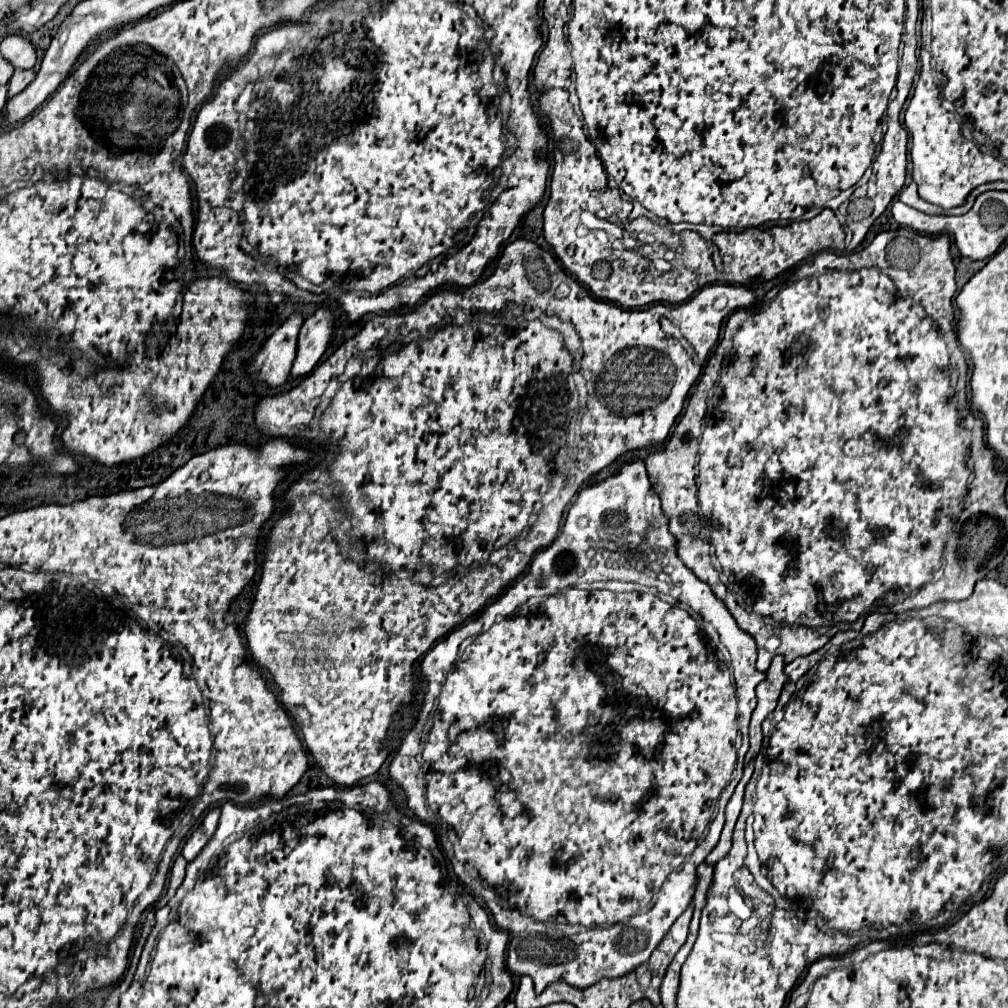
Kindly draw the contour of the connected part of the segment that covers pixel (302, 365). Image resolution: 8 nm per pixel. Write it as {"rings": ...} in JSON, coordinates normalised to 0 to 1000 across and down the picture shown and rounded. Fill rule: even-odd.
{"rings":[[[317,306],[298,325],[294,357],[290,361],[286,377],[306,373],[312,367],[312,363],[315,361],[325,343],[327,333],[329,333],[329,310],[325,306]]]}

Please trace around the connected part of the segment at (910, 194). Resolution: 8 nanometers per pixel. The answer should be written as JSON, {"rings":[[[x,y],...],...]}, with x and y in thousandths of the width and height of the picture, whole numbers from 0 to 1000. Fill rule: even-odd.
{"rings":[[[903,181],[903,183],[895,188],[895,192],[893,192],[891,198],[897,200],[897,202],[901,202],[903,206],[909,206],[909,208],[917,210],[917,212],[938,212],[938,210],[940,210],[940,208],[937,208],[937,206],[933,206],[933,204],[927,204],[927,202],[917,200],[917,198],[911,194],[911,190],[909,190],[909,183],[907,183],[907,181]]]}

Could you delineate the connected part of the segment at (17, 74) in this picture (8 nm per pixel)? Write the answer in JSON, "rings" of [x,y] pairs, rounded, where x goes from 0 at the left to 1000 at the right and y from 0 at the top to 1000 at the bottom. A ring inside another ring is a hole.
{"rings":[[[14,69],[12,79],[8,81],[8,97],[20,93],[34,79],[34,75],[36,75],[34,69]]]}

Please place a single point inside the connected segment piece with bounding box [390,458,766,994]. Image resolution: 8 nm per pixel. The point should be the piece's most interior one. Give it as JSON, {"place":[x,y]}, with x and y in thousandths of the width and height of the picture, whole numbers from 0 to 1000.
{"place":[607,690]}

